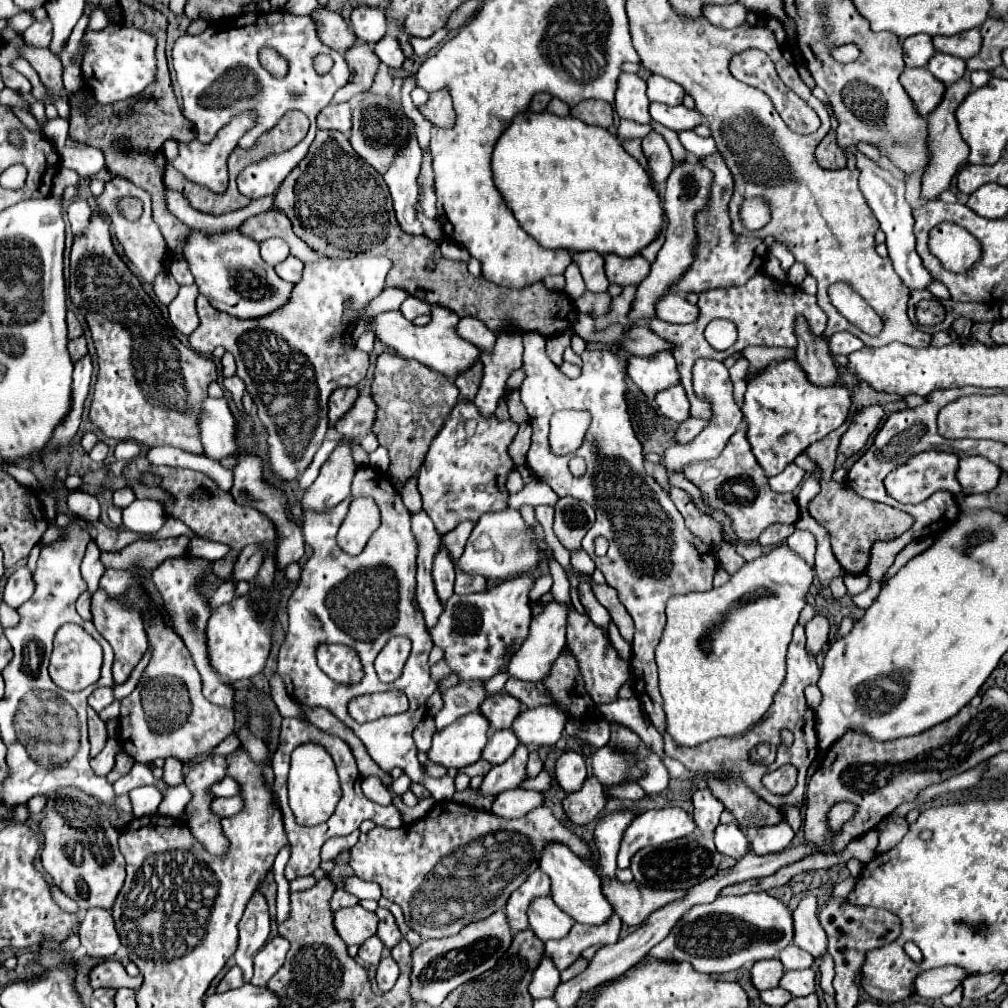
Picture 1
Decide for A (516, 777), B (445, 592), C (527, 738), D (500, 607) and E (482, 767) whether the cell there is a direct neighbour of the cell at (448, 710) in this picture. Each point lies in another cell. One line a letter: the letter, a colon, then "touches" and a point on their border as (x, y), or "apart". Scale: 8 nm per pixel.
A: apart
B: apart
C: apart
D: touches (472, 680)
E: apart

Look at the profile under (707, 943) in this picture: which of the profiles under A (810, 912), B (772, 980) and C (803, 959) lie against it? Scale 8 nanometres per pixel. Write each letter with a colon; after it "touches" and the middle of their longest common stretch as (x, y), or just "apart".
A: touches (793, 926)
B: touches (761, 960)
C: touches (783, 948)

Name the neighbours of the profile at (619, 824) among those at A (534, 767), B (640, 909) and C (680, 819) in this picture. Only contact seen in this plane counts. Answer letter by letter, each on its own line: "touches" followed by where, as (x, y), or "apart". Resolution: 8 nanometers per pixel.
A: apart
B: touches (608, 877)
C: touches (620, 840)

